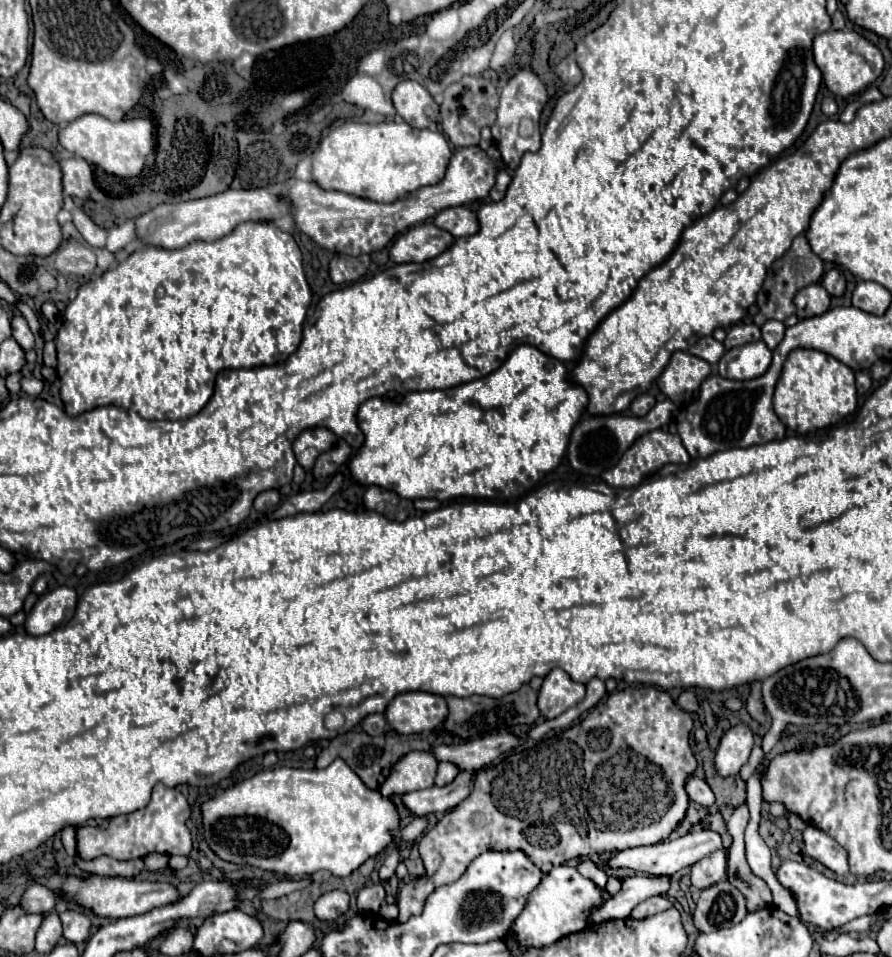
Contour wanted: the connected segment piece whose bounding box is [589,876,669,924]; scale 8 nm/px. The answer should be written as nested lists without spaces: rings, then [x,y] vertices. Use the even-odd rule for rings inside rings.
[[[635,876],[629,880],[623,880],[621,890],[615,896],[605,894],[605,902],[601,906],[597,906],[597,910],[593,910],[593,914],[589,914],[589,924],[601,924],[607,920],[615,920],[615,918],[629,918],[631,910],[655,896],[655,894],[665,894],[669,888],[669,878],[667,876]]]

